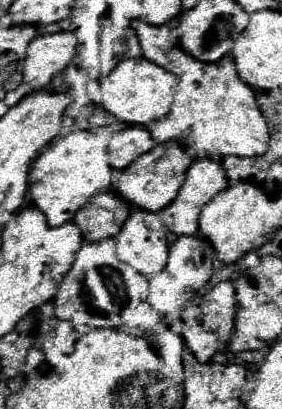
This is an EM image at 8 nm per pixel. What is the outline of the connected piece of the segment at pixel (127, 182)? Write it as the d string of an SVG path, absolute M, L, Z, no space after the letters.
M176 142L158 144L154 150L150 150L148 154L142 154L140 158L136 158L136 162L132 162L132 166L126 166L120 172L120 178L114 184L114 192L120 194L126 202L140 206L147 212L160 212L164 206L168 206L176 198L192 158L194 154L190 150L184 150Z

